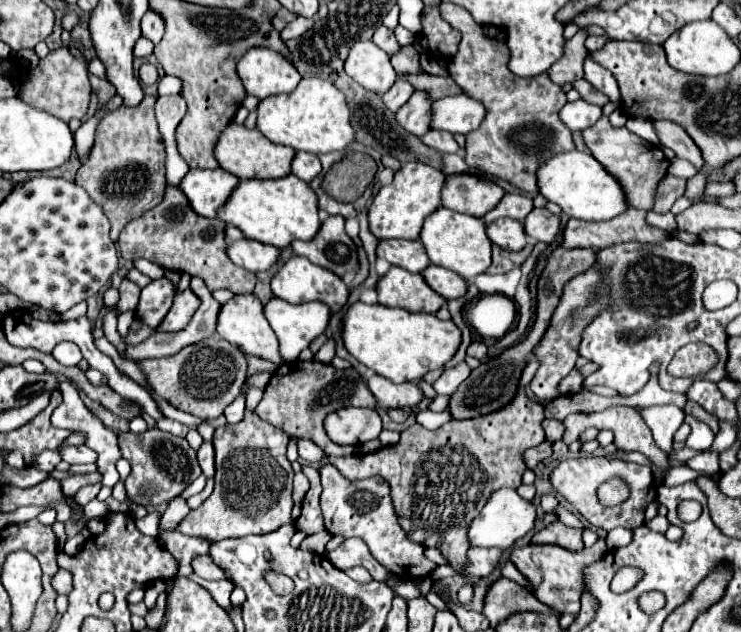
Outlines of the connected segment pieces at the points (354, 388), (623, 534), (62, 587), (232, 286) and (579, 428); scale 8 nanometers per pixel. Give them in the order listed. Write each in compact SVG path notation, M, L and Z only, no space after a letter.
M297 359L297 361L285 363L281 369L273 373L269 385L265 387L263 399L257 405L257 415L263 421L283 429L287 435L311 439L327 453L327 456L347 456L358 453L360 447L338 445L329 441L325 427L323 427L325 417L331 411L337 411L343 405L347 405L347 399L349 399L349 405L359 405L359 407L369 407L369 409L375 409L377 405L375 395L369 391L367 379L353 367L335 369L333 365L327 365L327 363L319 363L319 361L301 363Z
M615 527L607 533L605 541L607 541L607 549L617 549L617 547L625 547L629 545L631 539L631 531L625 527Z
M59 569L59 571L55 573L51 585L53 585L53 589L57 591L57 595L69 595L69 589L71 589L71 577L69 577L63 569Z
M169 185L157 207L129 221L129 225L121 231L117 245L123 259L135 261L143 257L163 269L175 269L179 273L189 273L191 277L201 277L209 291L229 289L233 293L253 293L257 277L229 259L225 227L225 221L205 219L193 213L185 193L177 185Z
M609 407L601 413L575 413L575 415L569 415L565 417L565 427L569 431L569 439L579 439L579 435L587 429L587 427L597 427L597 429L611 429L615 433L615 445L619 449L625 449L625 451L641 451L643 455L647 455L653 463L653 475L655 475L655 481L661 481L663 477L663 471L669 467L667 463L667 455L655 445L653 441L653 435L651 435L651 429L647 427L647 423L643 421L643 417L633 409L633 407Z

